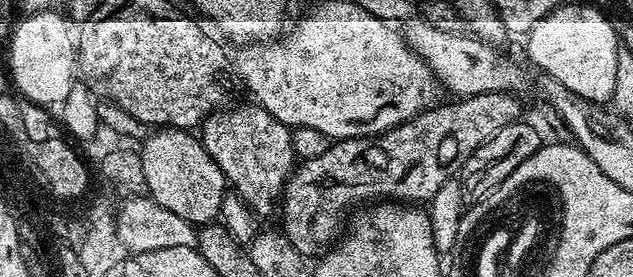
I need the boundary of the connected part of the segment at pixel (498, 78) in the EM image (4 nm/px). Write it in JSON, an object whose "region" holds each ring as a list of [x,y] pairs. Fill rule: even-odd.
{"region":[[[417,17],[405,21],[402,30],[407,45],[427,63],[437,81],[445,85],[453,97],[469,98],[496,91],[522,96],[532,88],[532,76],[522,65],[465,33],[439,31],[434,24]]]}

